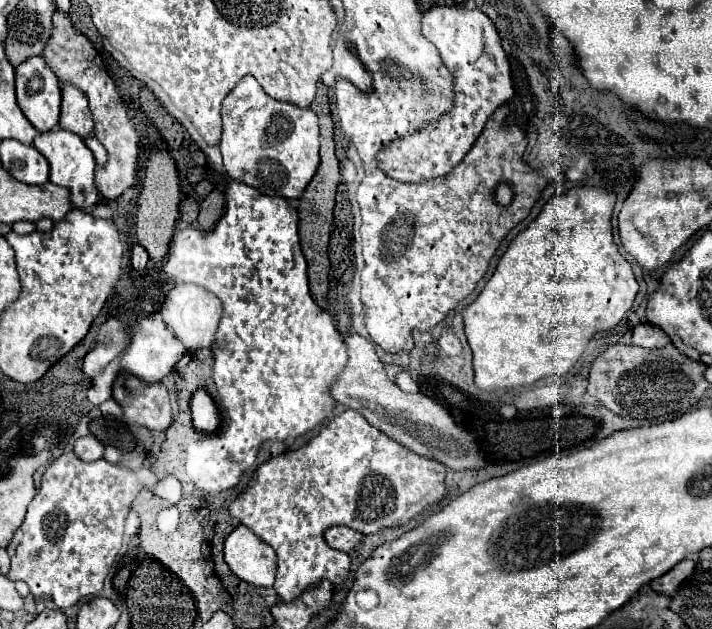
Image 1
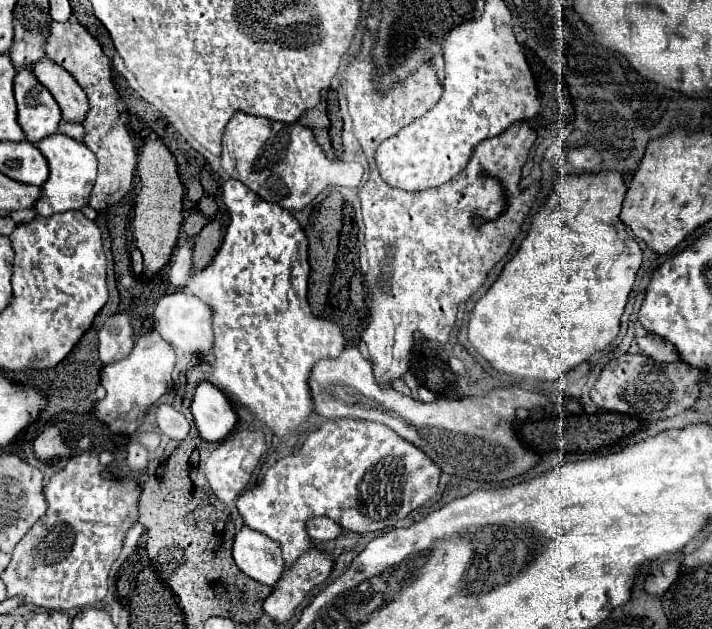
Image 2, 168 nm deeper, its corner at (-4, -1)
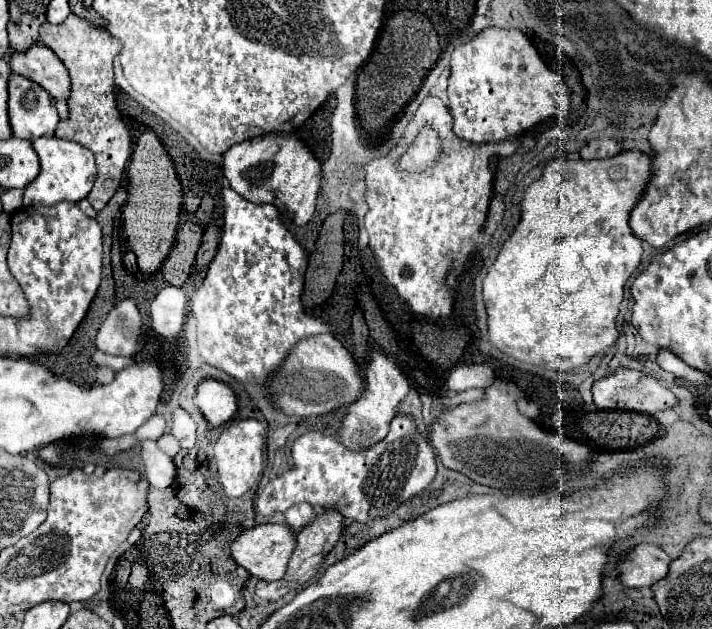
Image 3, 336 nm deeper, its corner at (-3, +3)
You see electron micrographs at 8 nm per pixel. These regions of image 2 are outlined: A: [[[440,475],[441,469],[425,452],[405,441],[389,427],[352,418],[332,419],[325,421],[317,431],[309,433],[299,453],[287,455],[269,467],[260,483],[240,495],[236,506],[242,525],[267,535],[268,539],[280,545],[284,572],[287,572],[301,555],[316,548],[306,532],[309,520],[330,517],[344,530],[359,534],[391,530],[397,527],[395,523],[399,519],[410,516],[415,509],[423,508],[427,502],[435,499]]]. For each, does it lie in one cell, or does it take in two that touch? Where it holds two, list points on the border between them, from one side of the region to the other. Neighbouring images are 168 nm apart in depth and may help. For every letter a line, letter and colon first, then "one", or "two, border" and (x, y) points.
A: one

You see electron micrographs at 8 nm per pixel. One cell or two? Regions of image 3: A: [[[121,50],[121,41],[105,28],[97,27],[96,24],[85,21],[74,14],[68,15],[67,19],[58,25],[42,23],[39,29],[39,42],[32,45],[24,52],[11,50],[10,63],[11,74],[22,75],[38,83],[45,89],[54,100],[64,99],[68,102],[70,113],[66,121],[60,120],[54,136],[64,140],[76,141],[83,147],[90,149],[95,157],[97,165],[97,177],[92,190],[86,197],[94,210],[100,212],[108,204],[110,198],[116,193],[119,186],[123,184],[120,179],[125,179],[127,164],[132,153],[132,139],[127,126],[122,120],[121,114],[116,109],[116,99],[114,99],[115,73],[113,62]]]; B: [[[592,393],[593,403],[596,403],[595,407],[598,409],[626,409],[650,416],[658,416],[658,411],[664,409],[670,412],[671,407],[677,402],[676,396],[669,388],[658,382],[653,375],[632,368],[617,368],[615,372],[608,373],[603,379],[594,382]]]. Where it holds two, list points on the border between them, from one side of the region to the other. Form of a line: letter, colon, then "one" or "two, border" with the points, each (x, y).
A: two, border (39, 42), (43, 42), (56, 55), (67, 71), (69, 78), (69, 95), (67, 100)
B: one

